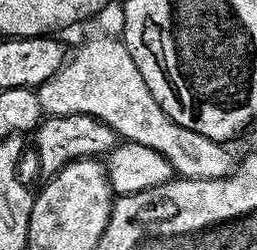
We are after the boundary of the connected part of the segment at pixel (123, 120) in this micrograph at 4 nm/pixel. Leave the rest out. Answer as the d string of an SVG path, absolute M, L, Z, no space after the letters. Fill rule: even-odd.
M97 36L83 50L69 55L68 61L57 74L51 76L43 86L37 87L38 103L47 115L59 114L91 114L108 124L119 139L144 144L144 148L152 148L160 152L170 162L171 171L184 178L227 178L236 169L236 158L226 151L227 147L220 142L208 140L208 136L200 136L200 132L192 132L192 128L184 128L176 124L156 104L156 96L148 92L148 84L144 84L144 76L140 76L140 68L136 68L136 60L128 52L125 42L117 37Z

